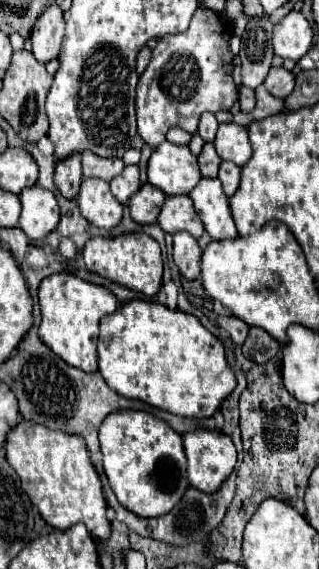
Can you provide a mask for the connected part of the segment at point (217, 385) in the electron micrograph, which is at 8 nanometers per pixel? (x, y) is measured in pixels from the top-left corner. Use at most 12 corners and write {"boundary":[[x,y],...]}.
{"boundary":[[132,301],[100,327],[110,389],[190,419],[236,387],[194,315]]}

